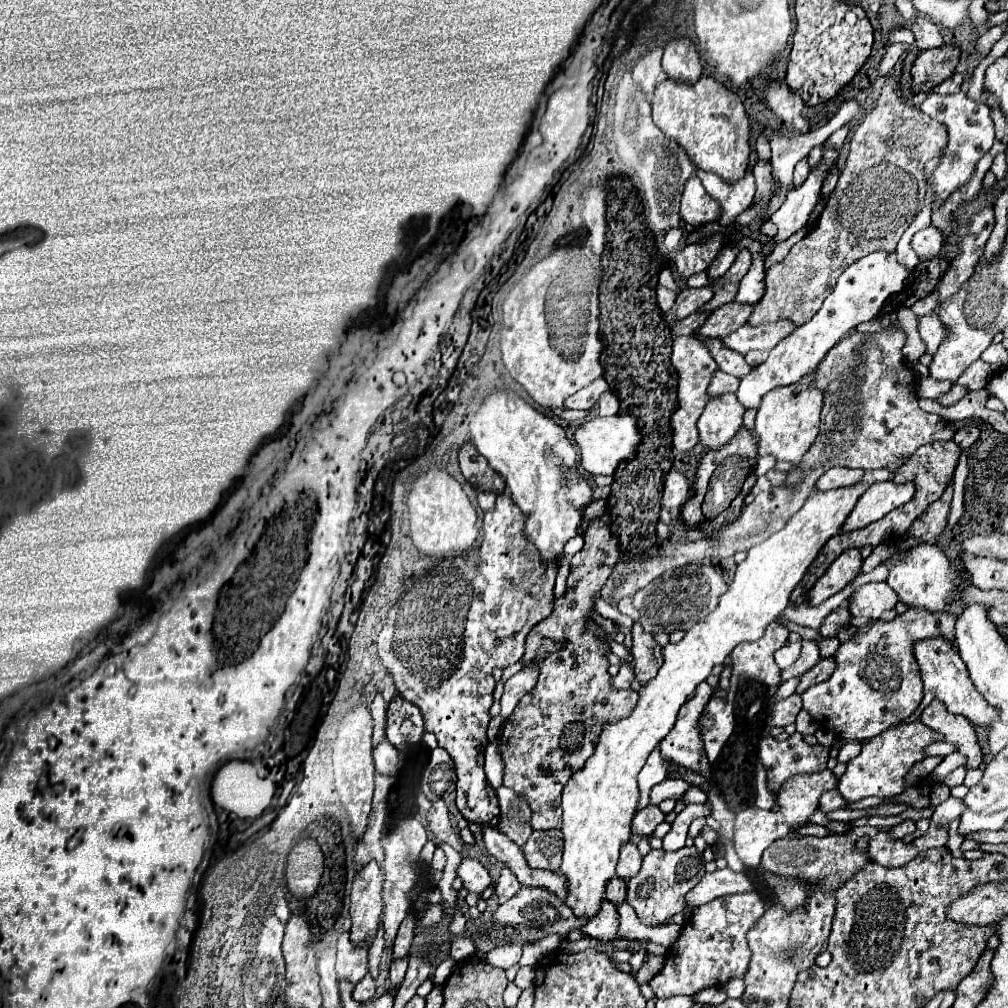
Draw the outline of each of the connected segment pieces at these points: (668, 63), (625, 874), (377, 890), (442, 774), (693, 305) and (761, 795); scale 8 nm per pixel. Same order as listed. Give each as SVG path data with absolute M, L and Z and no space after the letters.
M690 38L670 40L664 50L662 66L668 78L680 80L680 82L694 82L702 76L700 56Z
M630 840L620 848L620 860L616 866L616 876L620 876L622 880L630 880L632 876L638 874L640 864L642 864L642 854L638 852L636 842Z
M374 860L358 870L352 886L352 930L350 940L356 946L362 946L368 936L376 936L378 920L382 914L382 884L384 874L380 864Z
M432 750L432 758L422 774L420 788L430 802L436 802L456 788L456 774L452 758L442 750Z
M710 284L704 288L684 288L676 298L674 308L670 312L666 312L662 318L666 322L682 320L682 318L694 314L696 310L700 310L710 298L712 298L712 286Z
M758 762L755 769L755 806L758 808L766 808L770 810L774 804L776 804L776 794L772 794L768 790L767 781L766 781L766 768Z

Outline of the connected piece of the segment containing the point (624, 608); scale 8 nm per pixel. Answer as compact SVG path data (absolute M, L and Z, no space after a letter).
M624 597L618 604L618 609L621 613L629 616L634 621L638 621L639 612L635 609L631 597Z

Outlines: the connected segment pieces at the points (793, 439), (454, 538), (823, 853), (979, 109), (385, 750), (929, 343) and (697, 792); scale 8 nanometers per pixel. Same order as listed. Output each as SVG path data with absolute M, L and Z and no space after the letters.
M808 374L798 384L774 388L762 398L762 402L758 406L756 428L754 428L756 436L760 438L758 456L772 454L772 456L776 456L776 460L784 460L794 466L800 464L802 456L806 454L806 450L818 436L820 410L824 406L824 392L820 388L812 386L814 378L816 378L816 374Z
M430 468L422 472L408 490L408 520L412 530L412 540L424 554L462 554L472 550L478 528L476 510L470 504L462 486L444 470Z
M854 827L844 836L800 836L790 832L790 836L778 838L770 848L762 854L762 866L774 874L786 874L794 876L794 872L800 872L800 876L806 876L808 880L824 880L826 888L840 888L846 880L850 880L858 870L862 870L870 856L866 856L866 850L858 850L856 842L861 835L875 834L879 831L876 827Z
M958 92L952 96L942 94L930 94L928 100L920 106L922 112L926 112L930 118L946 124L948 128L948 146L942 154L940 166L932 174L934 182L934 202L932 206L940 206L954 190L958 190L962 184L966 184L976 168L976 162L982 158L982 154L988 152L994 140L994 124L988 120L988 106L974 102L966 96L966 92Z
M382 740L378 746L374 746L374 764L380 774L396 774L398 750L388 740Z
M932 312L928 316L920 316L918 318L918 332L926 344L926 352L934 354L940 346L940 342L944 340L944 326L938 320L938 314Z
M690 788L680 800L677 800L674 811L678 814L689 803L706 802L706 800L708 800L708 798L706 798L706 794L704 794L700 788Z

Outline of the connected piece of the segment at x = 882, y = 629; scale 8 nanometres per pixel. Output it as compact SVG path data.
M910 608L890 622L874 620L858 628L834 654L834 674L802 694L802 708L812 720L839 740L868 740L904 722L922 702L922 678L912 654L912 644L922 638L944 636L954 640L956 616Z

